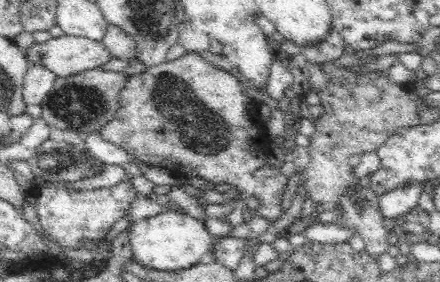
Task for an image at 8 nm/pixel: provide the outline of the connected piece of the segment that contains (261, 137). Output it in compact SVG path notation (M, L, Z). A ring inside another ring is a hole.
M185 52L178 59L132 74L119 92L118 100L120 108L115 117L100 131L105 141L122 147L129 155L151 167L166 167L178 177L194 174L215 185L235 185L245 195L257 197L259 216L269 221L279 218L288 180L279 168L266 164L270 140L257 110L259 103L231 72L215 66L197 53Z

